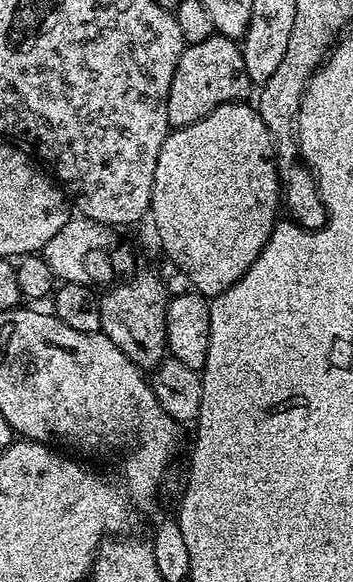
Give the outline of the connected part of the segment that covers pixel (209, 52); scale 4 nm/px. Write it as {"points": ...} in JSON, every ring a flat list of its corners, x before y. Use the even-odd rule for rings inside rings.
{"points":[[215,32,209,39,201,39,201,43,187,45,181,59,177,59,177,71,173,71,173,83,169,87,167,100,168,126,171,129,189,127,225,103,243,101,252,89,240,42]]}

